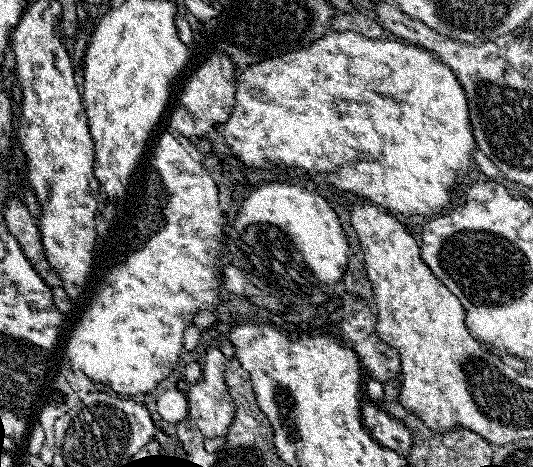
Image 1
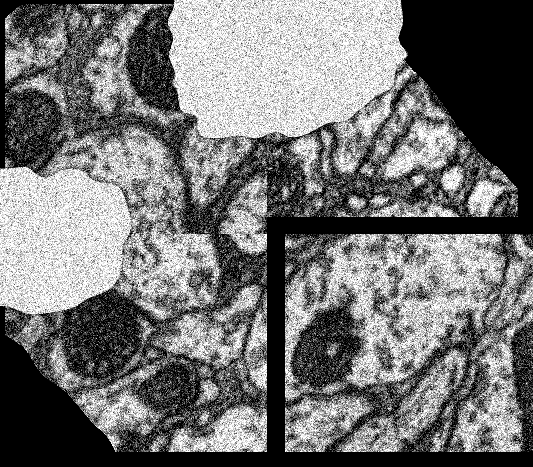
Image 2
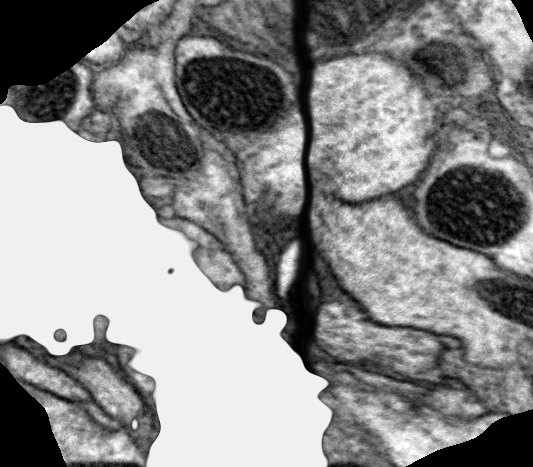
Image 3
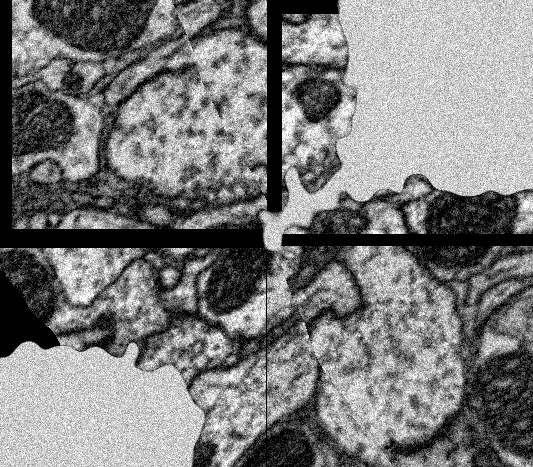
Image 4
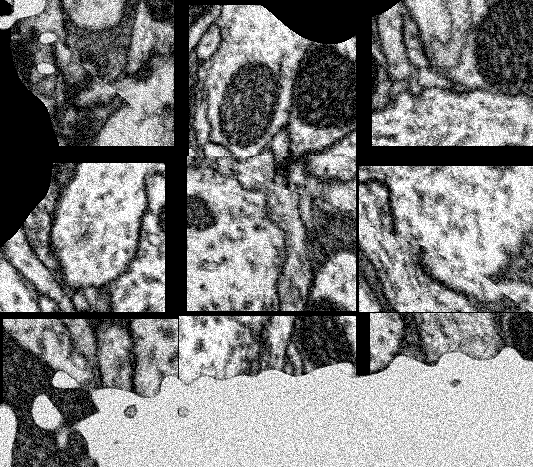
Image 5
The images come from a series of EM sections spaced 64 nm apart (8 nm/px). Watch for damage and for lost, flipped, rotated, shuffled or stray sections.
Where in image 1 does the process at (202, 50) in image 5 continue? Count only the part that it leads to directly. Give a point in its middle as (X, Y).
(185, 33)

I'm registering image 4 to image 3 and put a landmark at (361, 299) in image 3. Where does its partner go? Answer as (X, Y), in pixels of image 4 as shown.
(228, 371)

